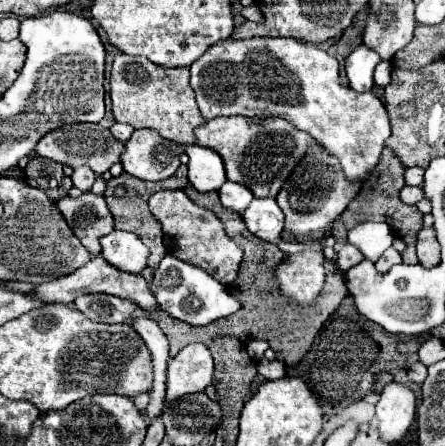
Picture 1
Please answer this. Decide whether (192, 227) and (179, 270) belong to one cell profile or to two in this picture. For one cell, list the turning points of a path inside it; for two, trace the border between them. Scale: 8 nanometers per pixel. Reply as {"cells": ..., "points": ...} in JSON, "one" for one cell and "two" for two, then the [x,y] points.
{"cells":"two","points":[[168,253],[172,253],[177,259],[181,259],[185,263],[198,265],[201,269],[207,271],[209,275],[218,279],[223,285],[228,286]]}

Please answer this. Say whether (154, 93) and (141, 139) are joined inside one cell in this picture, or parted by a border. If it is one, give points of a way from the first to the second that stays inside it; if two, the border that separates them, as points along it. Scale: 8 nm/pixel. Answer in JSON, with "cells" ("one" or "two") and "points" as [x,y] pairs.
{"cells":"two","points":[[134,129],[150,127],[151,129],[154,129],[163,139],[174,141],[175,143],[178,143],[180,146],[183,147]]}

